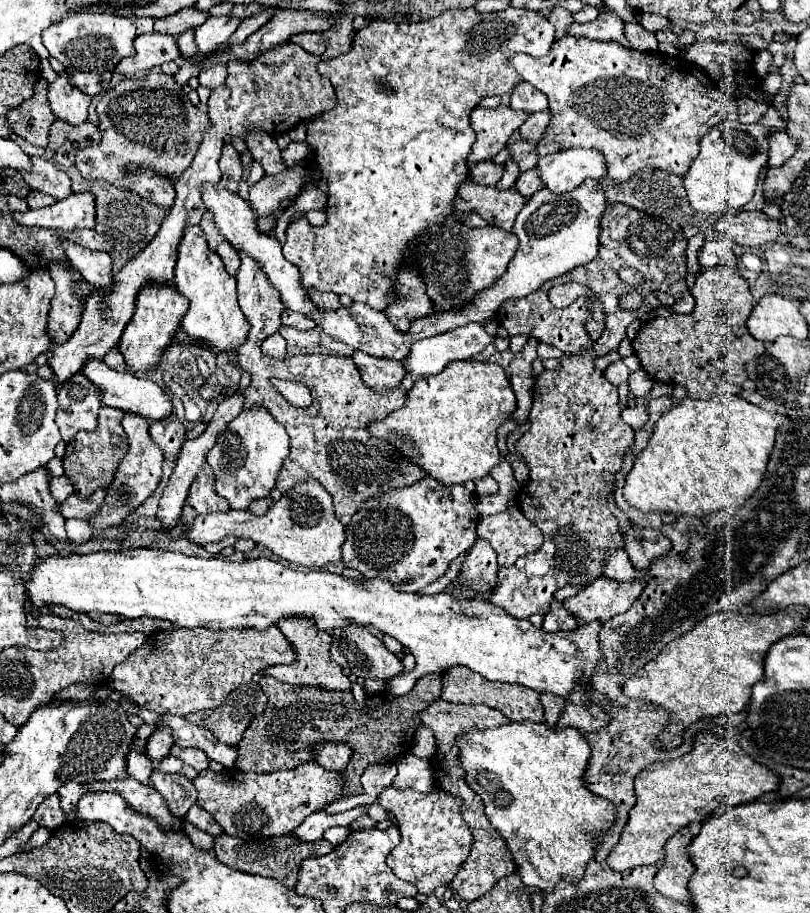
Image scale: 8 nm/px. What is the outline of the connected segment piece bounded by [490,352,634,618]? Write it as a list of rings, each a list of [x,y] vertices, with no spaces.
[[[584,352],[584,354],[578,354],[578,356],[564,356],[562,358],[562,368],[556,370],[556,372],[540,372],[536,374],[534,378],[534,406],[532,406],[532,412],[530,412],[530,428],[528,432],[522,434],[522,438],[516,442],[516,452],[524,456],[524,460],[528,462],[528,470],[530,470],[530,479],[519,491],[516,501],[519,504],[522,513],[530,522],[534,522],[536,526],[540,526],[542,530],[542,536],[544,536],[544,544],[542,544],[542,550],[534,552],[534,554],[528,554],[528,556],[522,556],[514,566],[510,568],[498,568],[498,586],[494,588],[492,592],[492,604],[494,606],[500,606],[504,608],[510,616],[514,618],[530,618],[532,614],[548,614],[550,610],[550,602],[552,602],[552,596],[556,590],[564,588],[564,586],[588,586],[590,582],[594,582],[596,578],[604,576],[604,566],[606,566],[606,558],[608,558],[608,550],[612,548],[624,548],[624,532],[622,528],[632,528],[634,522],[626,516],[626,512],[622,512],[616,502],[614,502],[614,484],[606,482],[602,478],[604,472],[610,472],[614,478],[616,474],[620,472],[622,468],[622,456],[624,452],[634,444],[634,430],[620,418],[620,404],[618,404],[618,390],[616,386],[612,386],[604,374],[600,370],[594,368],[594,354],[592,352]]]

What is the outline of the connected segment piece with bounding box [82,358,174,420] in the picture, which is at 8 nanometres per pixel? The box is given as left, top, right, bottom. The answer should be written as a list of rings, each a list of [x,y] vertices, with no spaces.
[[[90,358],[90,360],[84,362],[82,374],[90,382],[94,382],[94,386],[100,390],[100,398],[102,398],[104,406],[120,408],[124,412],[134,412],[134,414],[140,414],[140,416],[150,418],[150,420],[162,420],[162,418],[168,418],[174,412],[170,396],[158,384],[154,384],[152,380],[136,378],[132,374],[120,374],[114,368],[106,366],[102,360],[96,360],[96,358]]]

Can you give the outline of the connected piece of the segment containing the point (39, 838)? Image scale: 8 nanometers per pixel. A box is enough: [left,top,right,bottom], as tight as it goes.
[22,828,50,852]

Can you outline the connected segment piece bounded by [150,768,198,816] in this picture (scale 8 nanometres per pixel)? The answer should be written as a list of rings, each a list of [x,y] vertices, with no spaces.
[[[154,768],[150,784],[164,796],[170,812],[176,816],[184,816],[196,804],[198,792],[194,784],[180,774],[166,774]]]

